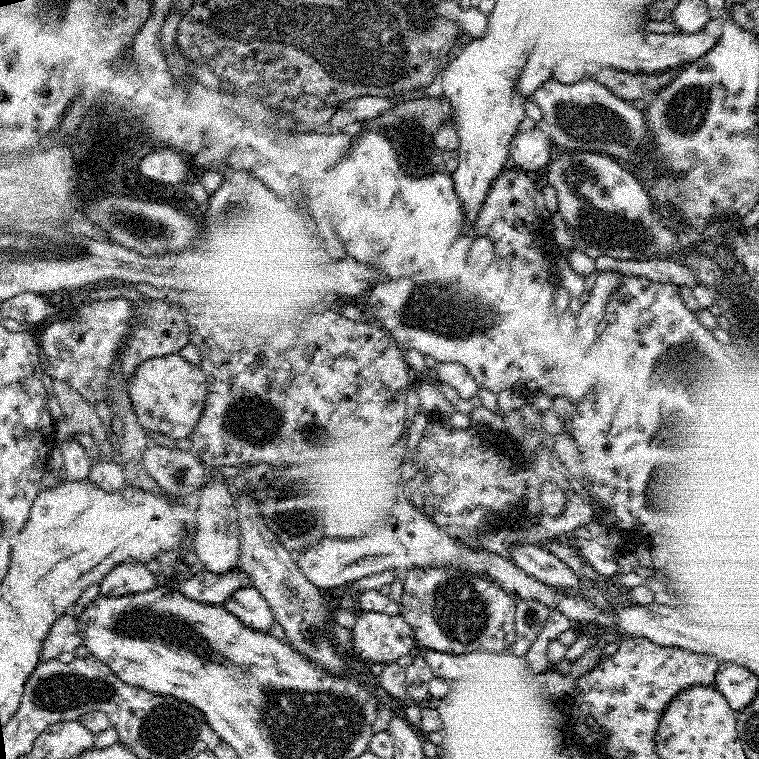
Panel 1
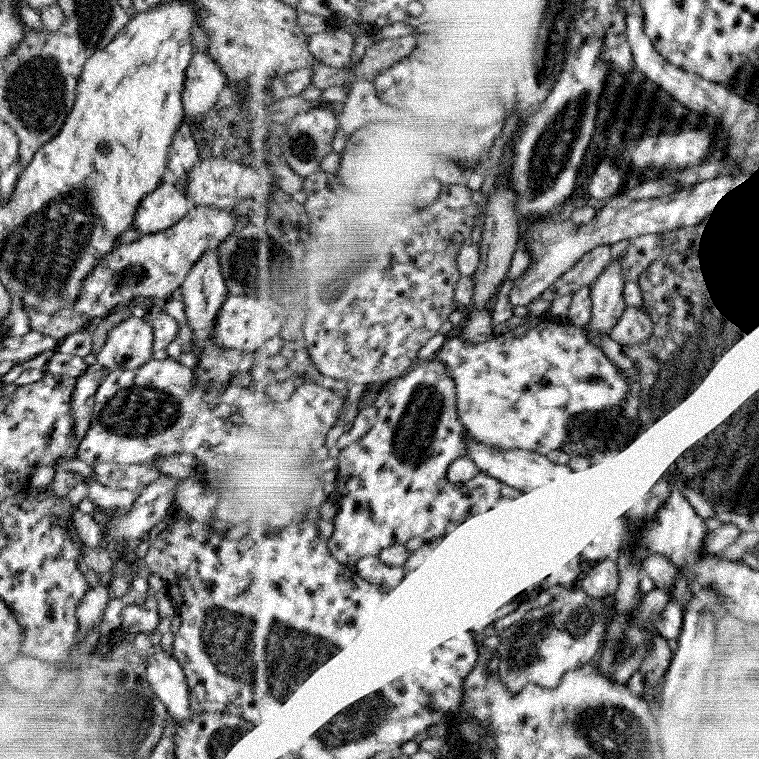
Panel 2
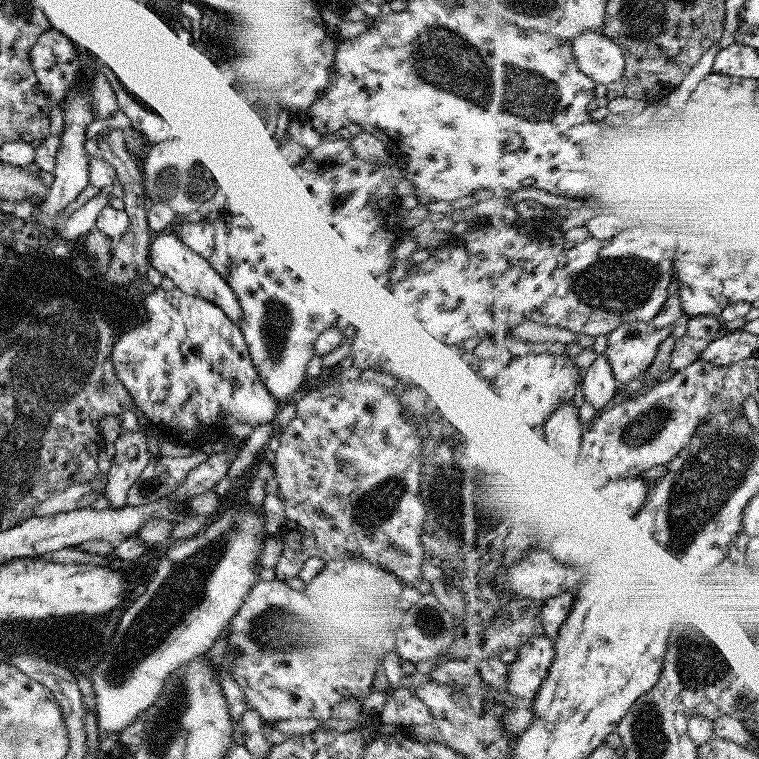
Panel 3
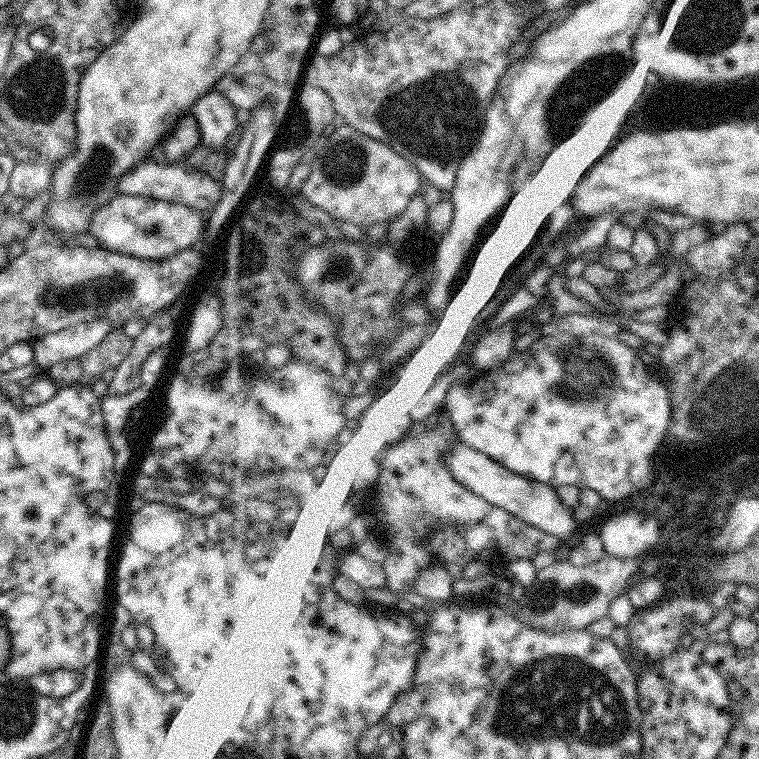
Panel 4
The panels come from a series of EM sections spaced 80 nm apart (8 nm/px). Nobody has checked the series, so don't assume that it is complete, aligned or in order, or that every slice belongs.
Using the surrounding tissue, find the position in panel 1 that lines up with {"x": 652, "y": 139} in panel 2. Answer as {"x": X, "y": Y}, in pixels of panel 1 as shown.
{"x": 132, "y": 122}

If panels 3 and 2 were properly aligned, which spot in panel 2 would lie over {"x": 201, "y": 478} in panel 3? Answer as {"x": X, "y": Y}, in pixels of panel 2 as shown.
{"x": 534, "y": 283}

